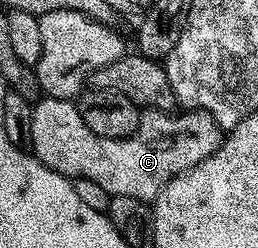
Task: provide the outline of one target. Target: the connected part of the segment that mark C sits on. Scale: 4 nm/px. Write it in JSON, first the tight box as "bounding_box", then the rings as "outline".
{"bounding_box":[32,96,222,203],"outline":[[[42,96],[32,106],[33,156],[64,177],[82,177],[99,183],[110,197],[134,197],[146,203],[156,201],[171,178],[207,159],[221,146],[222,140],[222,129],[204,111],[160,113],[158,109],[146,109],[141,114],[139,127],[130,137],[104,137],[95,135],[83,123],[83,115],[72,100]]]}

